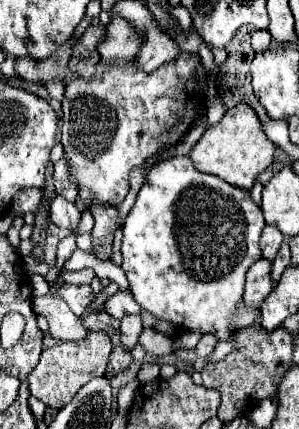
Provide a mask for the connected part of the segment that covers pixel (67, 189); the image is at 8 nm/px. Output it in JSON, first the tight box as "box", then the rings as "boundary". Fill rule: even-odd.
{"box":[53,156,77,202],"boundary":[[[63,156],[61,160],[55,162],[55,174],[53,174],[53,178],[55,178],[55,192],[73,202],[77,198],[77,188],[75,188],[75,182],[71,180],[71,176],[69,176],[69,170],[71,170],[71,164]]]}

